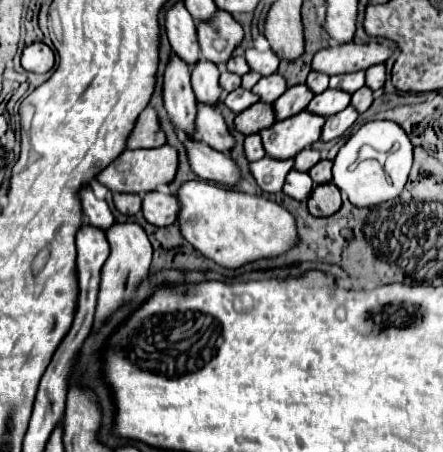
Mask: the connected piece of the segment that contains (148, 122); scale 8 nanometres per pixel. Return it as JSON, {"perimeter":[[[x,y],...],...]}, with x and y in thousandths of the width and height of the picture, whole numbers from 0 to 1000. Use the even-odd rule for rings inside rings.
{"perimeter":[[[330,237],[316,259],[302,272],[302,285],[284,312],[289,330],[334,330],[334,325],[361,325],[375,316],[370,294],[357,277],[357,254],[343,237]]]}

